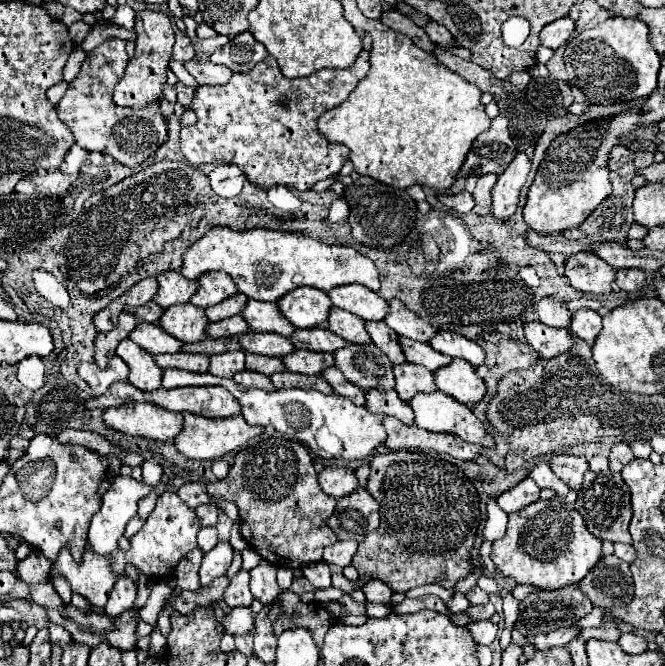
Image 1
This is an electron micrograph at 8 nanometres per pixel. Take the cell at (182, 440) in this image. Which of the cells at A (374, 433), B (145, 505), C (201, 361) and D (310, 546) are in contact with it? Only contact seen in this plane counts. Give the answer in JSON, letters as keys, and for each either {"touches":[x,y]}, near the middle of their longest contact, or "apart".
{"A":{"touches":[250,423]},"B":"apart","C":"apart","D":{"touches":[247,444]}}

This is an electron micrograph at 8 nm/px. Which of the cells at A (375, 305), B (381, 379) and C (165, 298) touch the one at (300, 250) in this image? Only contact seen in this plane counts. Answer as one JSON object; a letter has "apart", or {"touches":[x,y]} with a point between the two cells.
{"A":{"touches":[354,283]},"B":"apart","C":{"touches":[186,277]}}

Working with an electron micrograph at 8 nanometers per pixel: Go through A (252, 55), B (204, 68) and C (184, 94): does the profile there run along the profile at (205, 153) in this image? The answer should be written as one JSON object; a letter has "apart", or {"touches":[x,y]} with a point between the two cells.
{"A":{"touches":[251,68]},"B":{"touches":[217,84]},"C":{"touches":[193,97]}}

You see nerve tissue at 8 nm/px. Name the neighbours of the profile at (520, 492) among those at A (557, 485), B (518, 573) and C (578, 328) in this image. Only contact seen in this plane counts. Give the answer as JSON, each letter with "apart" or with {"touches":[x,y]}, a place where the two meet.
{"A":{"touches":[534,482]},"B":{"touches":[523,508]},"C":"apart"}

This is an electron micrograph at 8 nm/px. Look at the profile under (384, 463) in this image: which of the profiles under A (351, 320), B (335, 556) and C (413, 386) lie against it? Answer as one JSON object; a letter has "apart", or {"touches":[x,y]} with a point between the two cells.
{"A":"apart","B":{"touches":[355,553]},"C":"apart"}

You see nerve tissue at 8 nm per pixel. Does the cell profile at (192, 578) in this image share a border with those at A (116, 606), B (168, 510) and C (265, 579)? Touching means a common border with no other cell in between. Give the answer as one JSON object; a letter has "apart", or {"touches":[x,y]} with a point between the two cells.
{"A":"apart","B":{"touches":[181,560]},"C":"apart"}

